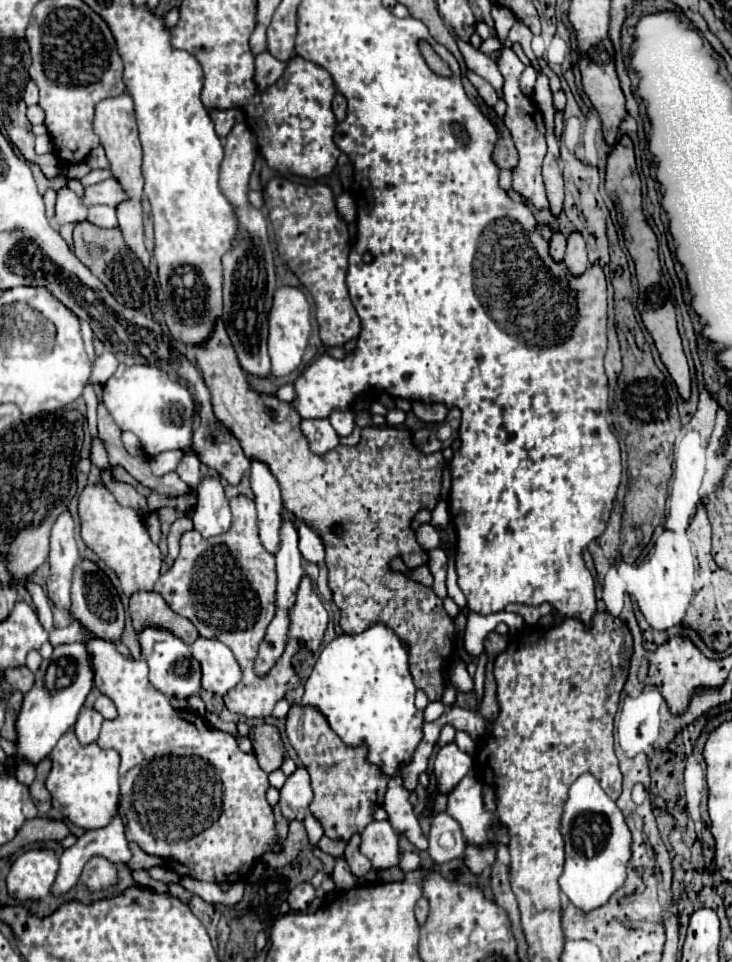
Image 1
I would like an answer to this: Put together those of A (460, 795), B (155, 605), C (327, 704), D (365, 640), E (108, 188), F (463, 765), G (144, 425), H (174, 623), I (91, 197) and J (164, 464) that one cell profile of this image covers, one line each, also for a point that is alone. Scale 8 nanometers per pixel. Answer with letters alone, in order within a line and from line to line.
A
B H
C D
E I
F
G
J

